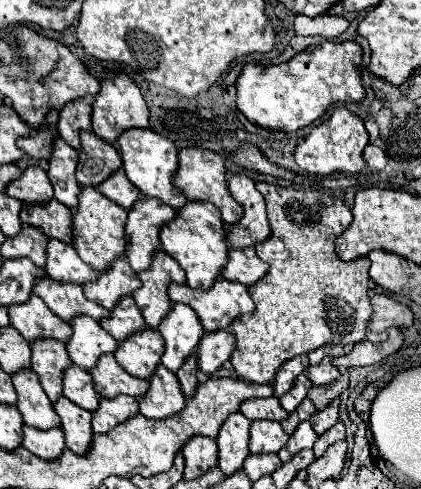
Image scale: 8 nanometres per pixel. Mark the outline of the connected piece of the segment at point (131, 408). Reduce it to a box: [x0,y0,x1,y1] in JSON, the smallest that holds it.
[92,396,138,434]

